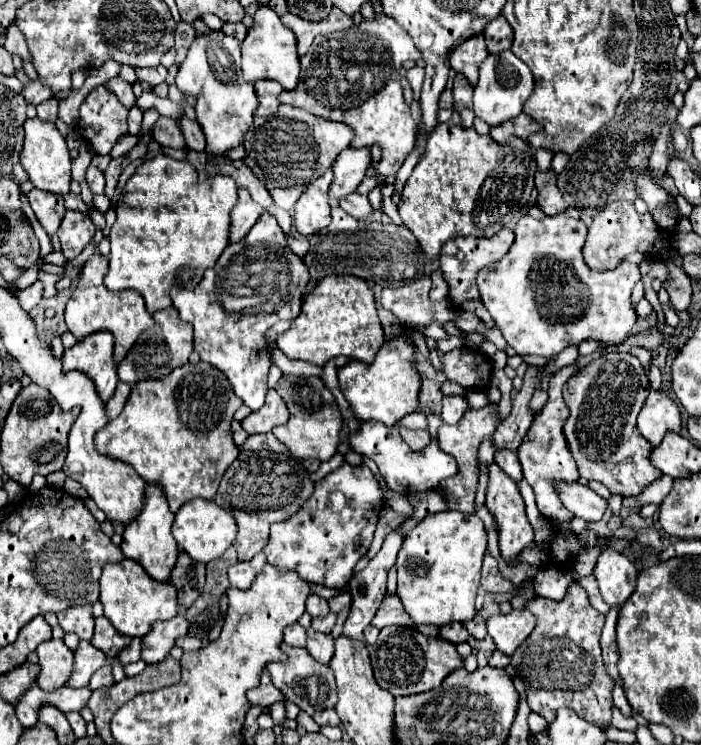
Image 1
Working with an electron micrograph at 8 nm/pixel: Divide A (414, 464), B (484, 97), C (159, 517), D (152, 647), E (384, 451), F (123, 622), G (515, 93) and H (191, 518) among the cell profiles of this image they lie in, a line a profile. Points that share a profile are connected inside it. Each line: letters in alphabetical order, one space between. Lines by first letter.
A E
B G
C
D
F
H

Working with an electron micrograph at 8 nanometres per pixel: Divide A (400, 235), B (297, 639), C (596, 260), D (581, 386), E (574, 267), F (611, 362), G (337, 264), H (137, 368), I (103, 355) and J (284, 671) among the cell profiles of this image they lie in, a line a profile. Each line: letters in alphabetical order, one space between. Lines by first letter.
A G
B
C
D F
E
H
I
J

